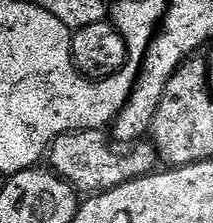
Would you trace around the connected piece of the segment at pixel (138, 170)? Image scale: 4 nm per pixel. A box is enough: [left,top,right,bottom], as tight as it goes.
[49,129,156,195]

